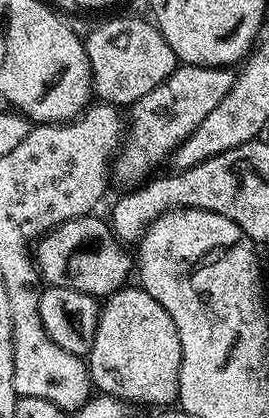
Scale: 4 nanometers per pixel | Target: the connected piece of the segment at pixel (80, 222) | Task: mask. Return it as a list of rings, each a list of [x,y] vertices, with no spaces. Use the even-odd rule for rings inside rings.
[[[99,214],[76,215],[70,221],[62,221],[54,229],[50,229],[41,235],[34,244],[34,258],[36,269],[40,272],[40,278],[49,287],[69,287],[78,289],[87,295],[107,297],[120,290],[129,282],[128,274],[133,274],[134,259],[128,256],[129,251],[125,244],[121,243],[113,233],[107,218],[99,219]]]

